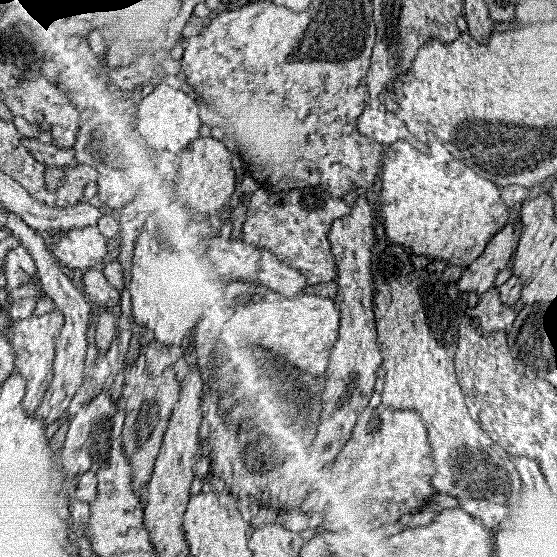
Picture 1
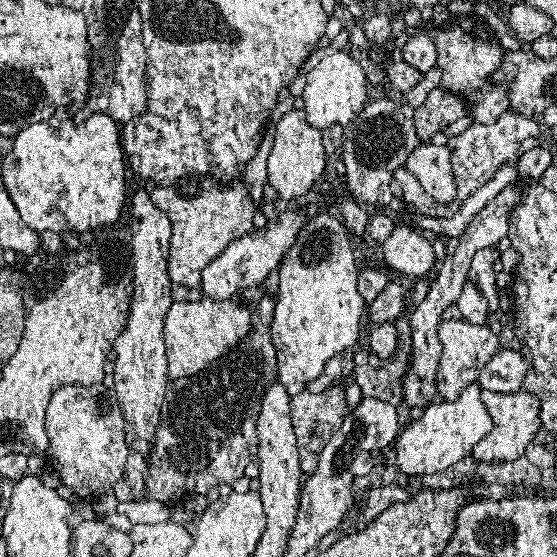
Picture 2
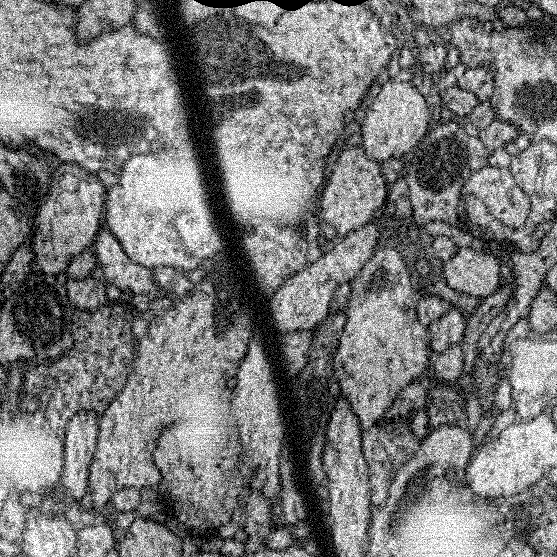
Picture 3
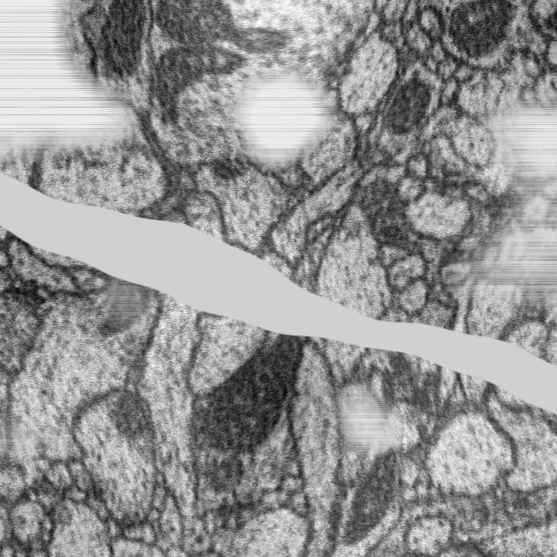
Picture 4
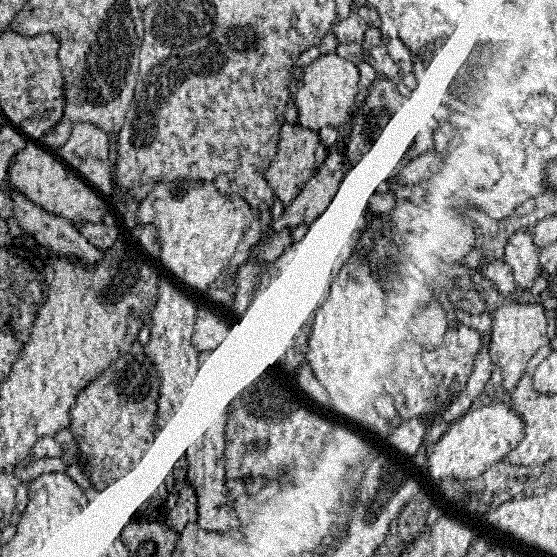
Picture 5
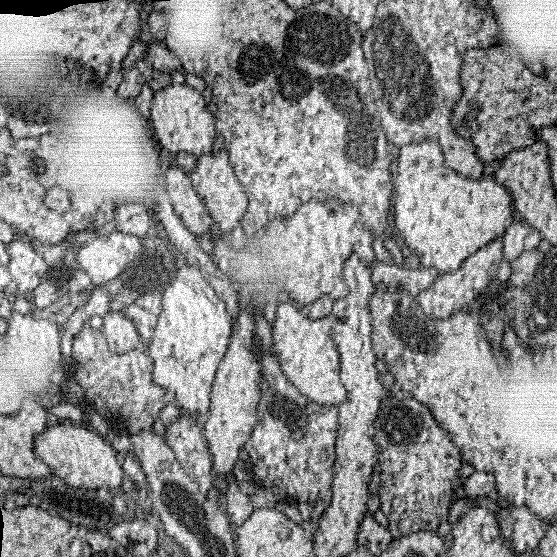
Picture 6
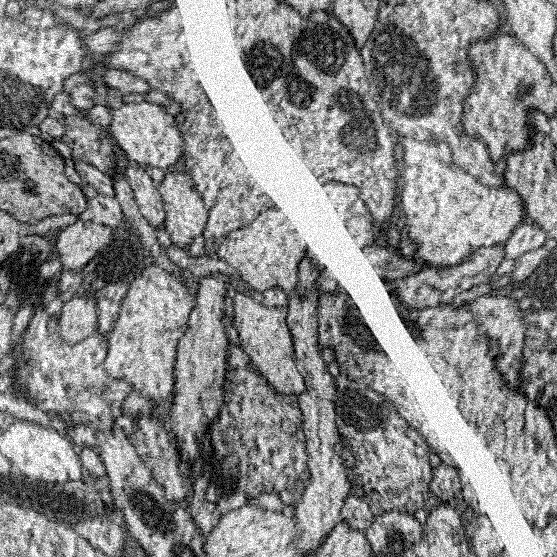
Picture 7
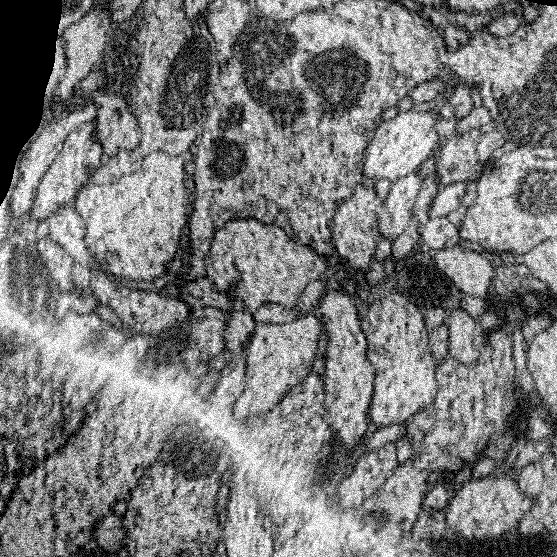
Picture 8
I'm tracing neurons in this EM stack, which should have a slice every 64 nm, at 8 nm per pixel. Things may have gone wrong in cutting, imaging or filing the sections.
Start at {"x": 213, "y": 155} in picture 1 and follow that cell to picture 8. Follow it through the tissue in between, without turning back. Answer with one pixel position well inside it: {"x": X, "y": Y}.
{"x": 354, "y": 231}

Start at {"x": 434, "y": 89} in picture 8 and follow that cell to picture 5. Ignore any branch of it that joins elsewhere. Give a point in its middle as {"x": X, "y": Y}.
{"x": 353, "y": 29}

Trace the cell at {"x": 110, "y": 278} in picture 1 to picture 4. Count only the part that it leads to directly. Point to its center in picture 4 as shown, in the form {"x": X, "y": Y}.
{"x": 390, "y": 253}

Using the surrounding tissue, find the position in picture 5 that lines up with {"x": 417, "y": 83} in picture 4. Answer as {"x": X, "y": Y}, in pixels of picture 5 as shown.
{"x": 387, "y": 104}

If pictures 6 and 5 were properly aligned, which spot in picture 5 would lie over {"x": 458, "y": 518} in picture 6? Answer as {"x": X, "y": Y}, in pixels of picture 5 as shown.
{"x": 71, "y": 485}

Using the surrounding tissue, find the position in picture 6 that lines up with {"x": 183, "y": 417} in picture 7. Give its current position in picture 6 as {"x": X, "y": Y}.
{"x": 220, "y": 429}

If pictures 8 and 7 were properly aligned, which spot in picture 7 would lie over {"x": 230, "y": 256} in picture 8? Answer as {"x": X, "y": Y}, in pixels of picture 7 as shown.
{"x": 350, "y": 222}

